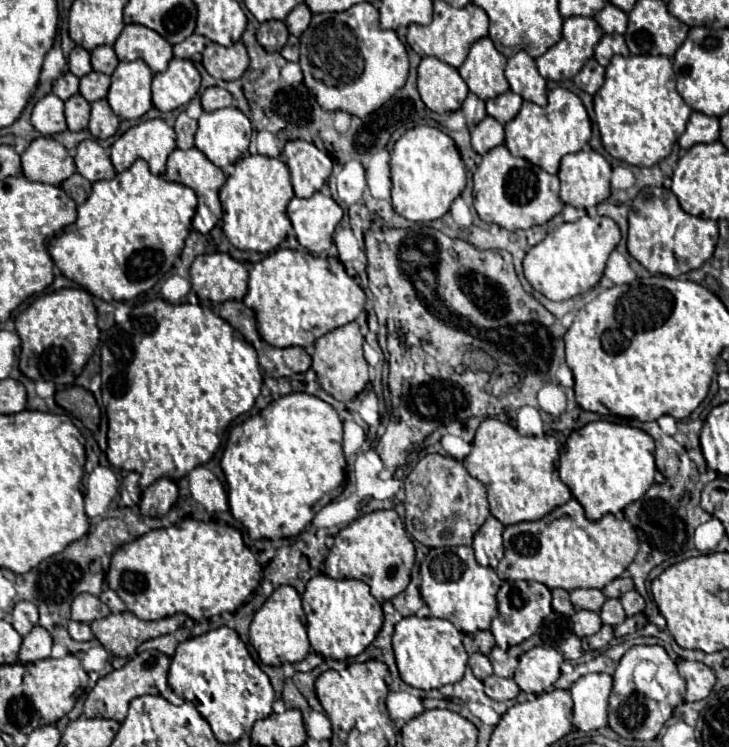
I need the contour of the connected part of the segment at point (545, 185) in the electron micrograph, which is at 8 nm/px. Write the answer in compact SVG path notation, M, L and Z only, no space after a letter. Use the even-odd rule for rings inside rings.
M499 145L483 155L475 175L475 209L485 223L497 223L503 229L529 229L535 225L545 225L561 209L559 199L559 179L549 175L541 167L529 163L527 159L513 157L505 145Z

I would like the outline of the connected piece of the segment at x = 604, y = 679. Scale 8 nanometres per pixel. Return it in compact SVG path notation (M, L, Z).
M591 673L579 677L570 688L575 703L573 725L579 731L595 731L607 725L607 699L611 693L611 675Z

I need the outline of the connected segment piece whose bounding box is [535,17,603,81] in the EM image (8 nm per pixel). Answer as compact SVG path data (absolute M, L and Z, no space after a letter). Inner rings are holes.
M591 17L565 19L561 41L535 59L541 77L549 81L571 79L593 57L593 49L601 37L603 29Z

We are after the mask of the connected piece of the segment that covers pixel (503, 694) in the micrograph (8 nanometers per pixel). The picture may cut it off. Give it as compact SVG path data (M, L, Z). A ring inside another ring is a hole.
M497 675L487 677L483 683L485 683L485 693L495 701L515 699L521 691L513 679L505 679L505 677L497 677Z

